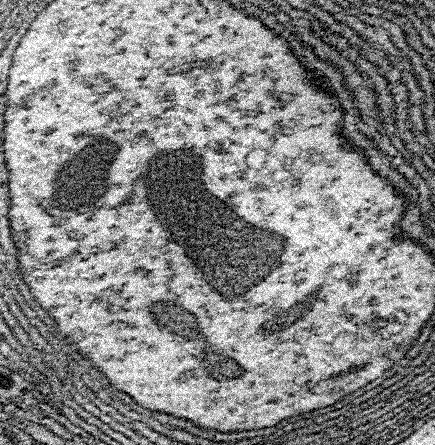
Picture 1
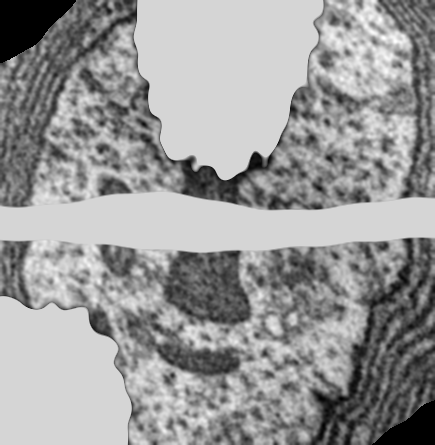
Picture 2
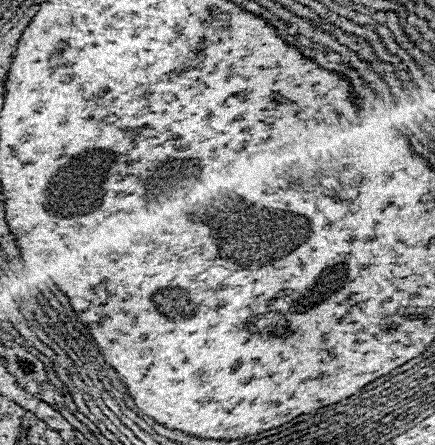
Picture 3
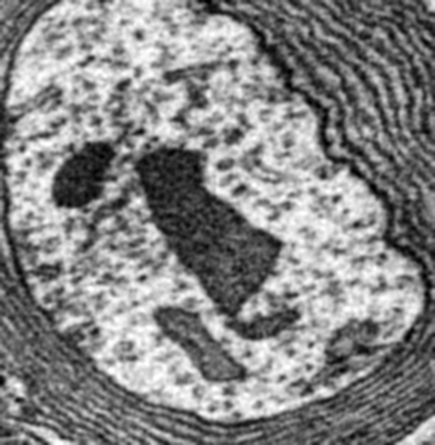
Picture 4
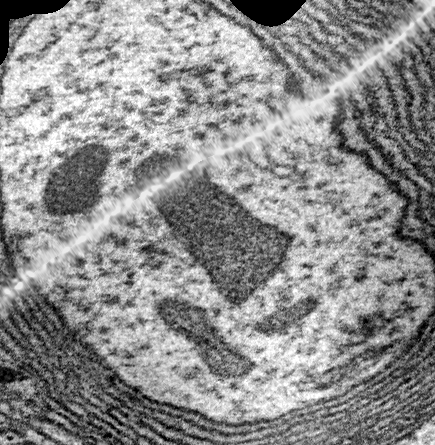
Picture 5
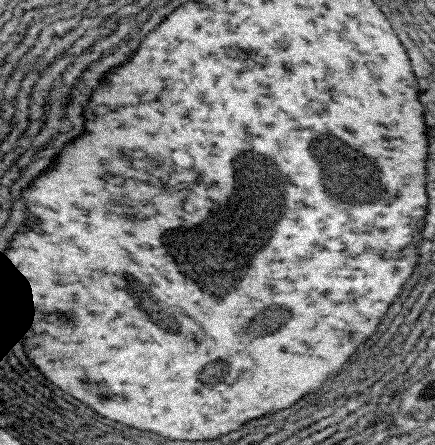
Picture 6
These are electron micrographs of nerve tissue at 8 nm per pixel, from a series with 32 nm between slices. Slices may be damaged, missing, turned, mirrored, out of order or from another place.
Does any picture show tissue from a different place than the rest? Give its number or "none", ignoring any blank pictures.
none

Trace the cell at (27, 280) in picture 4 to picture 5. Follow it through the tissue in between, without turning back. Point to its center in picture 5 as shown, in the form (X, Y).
(211, 286)

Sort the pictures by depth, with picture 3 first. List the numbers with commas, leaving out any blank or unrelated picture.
3, 2, 6, 1, 5, 4

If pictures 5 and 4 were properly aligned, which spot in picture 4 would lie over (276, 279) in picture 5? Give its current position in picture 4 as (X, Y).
(269, 284)

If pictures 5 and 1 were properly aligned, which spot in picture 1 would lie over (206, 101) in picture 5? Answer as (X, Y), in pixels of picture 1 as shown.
(213, 96)

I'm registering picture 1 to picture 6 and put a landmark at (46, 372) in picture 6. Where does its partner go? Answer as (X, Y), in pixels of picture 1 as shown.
(390, 368)

